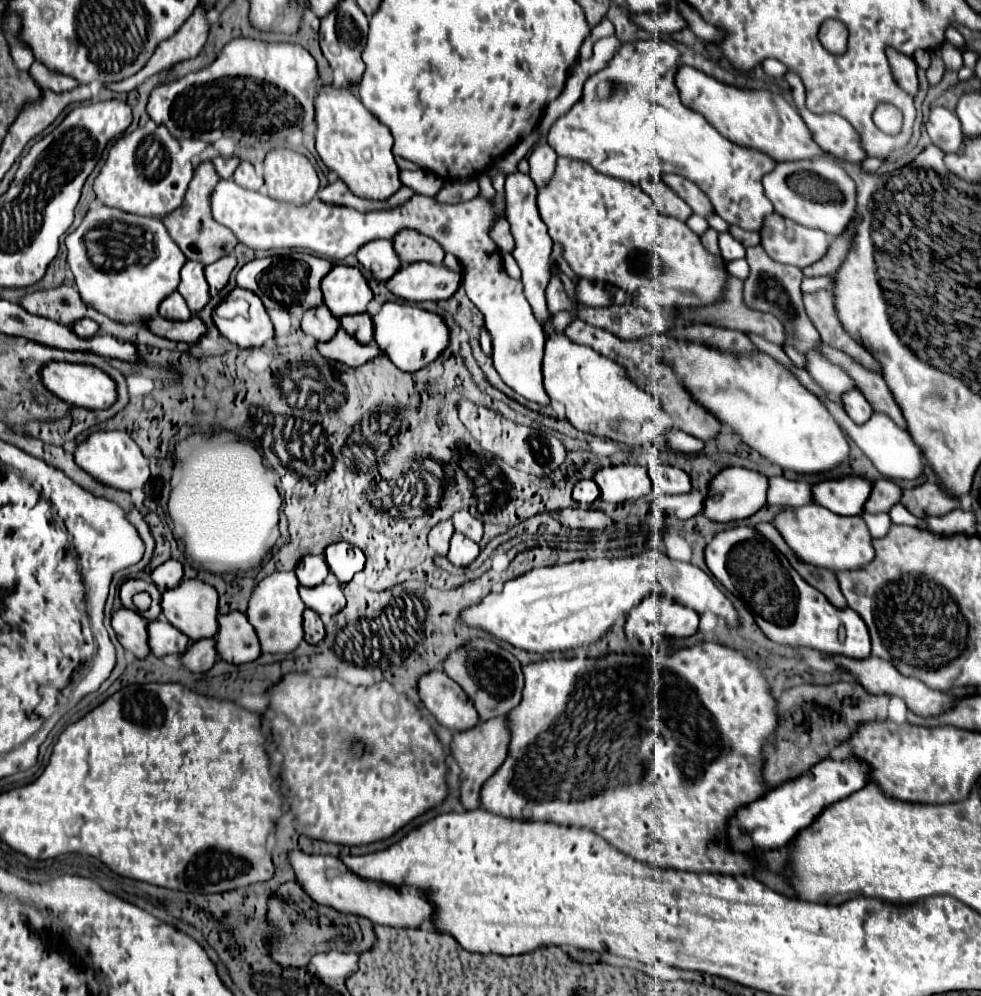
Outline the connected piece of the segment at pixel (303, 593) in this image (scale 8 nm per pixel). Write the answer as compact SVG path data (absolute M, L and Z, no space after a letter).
M328 583L318 587L300 587L300 597L306 607L314 609L318 615L336 615L346 607L346 599L340 587Z

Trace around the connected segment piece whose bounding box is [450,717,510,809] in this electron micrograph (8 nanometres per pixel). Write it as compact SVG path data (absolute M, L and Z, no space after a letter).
M506 717L484 721L470 731L452 735L450 753L460 767L460 777L458 777L460 779L460 803L464 809L476 809L480 805L478 791L482 783L504 763L506 753L508 753L508 741L510 741L510 733L506 727Z

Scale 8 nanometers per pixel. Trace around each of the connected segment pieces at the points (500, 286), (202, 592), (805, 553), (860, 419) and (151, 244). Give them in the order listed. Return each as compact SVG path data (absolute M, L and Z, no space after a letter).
M232 179L220 181L212 193L214 219L228 227L240 243L252 249L298 247L310 249L320 257L340 261L350 253L356 253L358 247L372 239L392 239L404 227L436 239L446 253L456 255L456 259L464 265L462 287L466 289L470 301L484 313L486 329L492 335L492 361L502 381L524 399L550 405L550 397L542 387L542 355L546 343L542 325L534 319L532 307L522 293L522 283L506 275L502 269L500 249L488 237L488 229L498 213L504 213L502 197L498 197L496 205L490 205L480 197L466 203L440 205L432 197L414 195L408 203L390 211L360 213L352 207L322 203L320 199L312 199L304 205L282 203L270 199L266 193L244 189Z
M182 581L162 595L162 613L170 625L192 641L214 637L218 629L218 593L202 581Z
M810 503L796 509L782 509L772 523L782 533L784 541L794 549L794 553L802 561L816 567L824 567L830 571L854 571L866 567L866 563L874 559L872 535L862 515L840 517L816 503Z
M856 389L844 393L842 403L844 403L844 411L848 413L848 417L858 425L866 423L866 419L870 419L870 415L874 413L870 403L866 403L866 397Z
M90 207L80 227L66 237L66 247L82 301L110 319L120 323L144 323L156 313L174 321L192 317L186 301L176 291L186 257L158 219L128 215L116 207Z

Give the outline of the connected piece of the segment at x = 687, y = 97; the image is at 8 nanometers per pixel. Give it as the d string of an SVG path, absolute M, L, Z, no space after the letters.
M686 65L678 67L676 87L686 107L702 113L708 123L714 125L726 139L742 147L760 149L776 161L812 159L822 155L820 147L810 139L810 129L802 117L780 95L770 95L768 91L740 91Z

